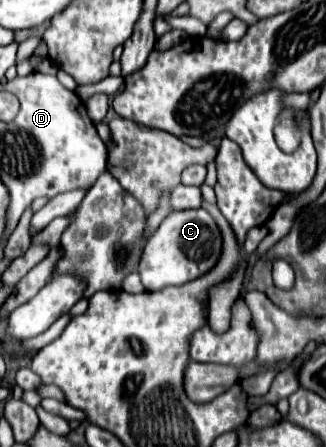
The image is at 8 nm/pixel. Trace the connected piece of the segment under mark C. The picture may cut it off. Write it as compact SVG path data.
M206 209L172 211L158 231L148 239L138 273L148 291L164 289L168 285L184 285L202 277L216 265L222 253L222 233Z

